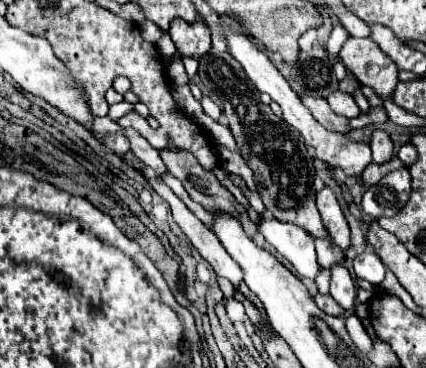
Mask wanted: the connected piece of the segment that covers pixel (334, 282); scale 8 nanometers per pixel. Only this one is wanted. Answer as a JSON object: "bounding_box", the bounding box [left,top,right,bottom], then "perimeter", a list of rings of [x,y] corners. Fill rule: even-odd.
{"bounding_box":[330,264,356,310],"perimeter":[[[332,264],[330,266],[330,296],[344,308],[352,310],[356,300],[356,282],[350,278],[350,272],[344,264]]]}

